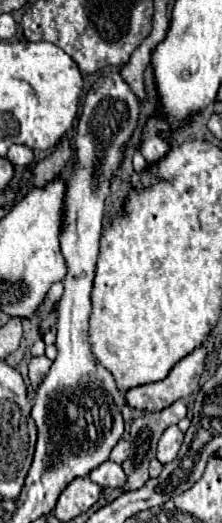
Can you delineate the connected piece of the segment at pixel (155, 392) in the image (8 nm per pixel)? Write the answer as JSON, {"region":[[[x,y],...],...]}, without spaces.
{"region":[[[200,346],[186,358],[182,358],[170,374],[152,384],[142,384],[126,392],[126,402],[130,408],[142,410],[142,412],[156,412],[162,410],[176,400],[182,400],[190,396],[194,390],[198,390],[198,380],[204,370],[204,358],[206,358],[206,348]]]}

